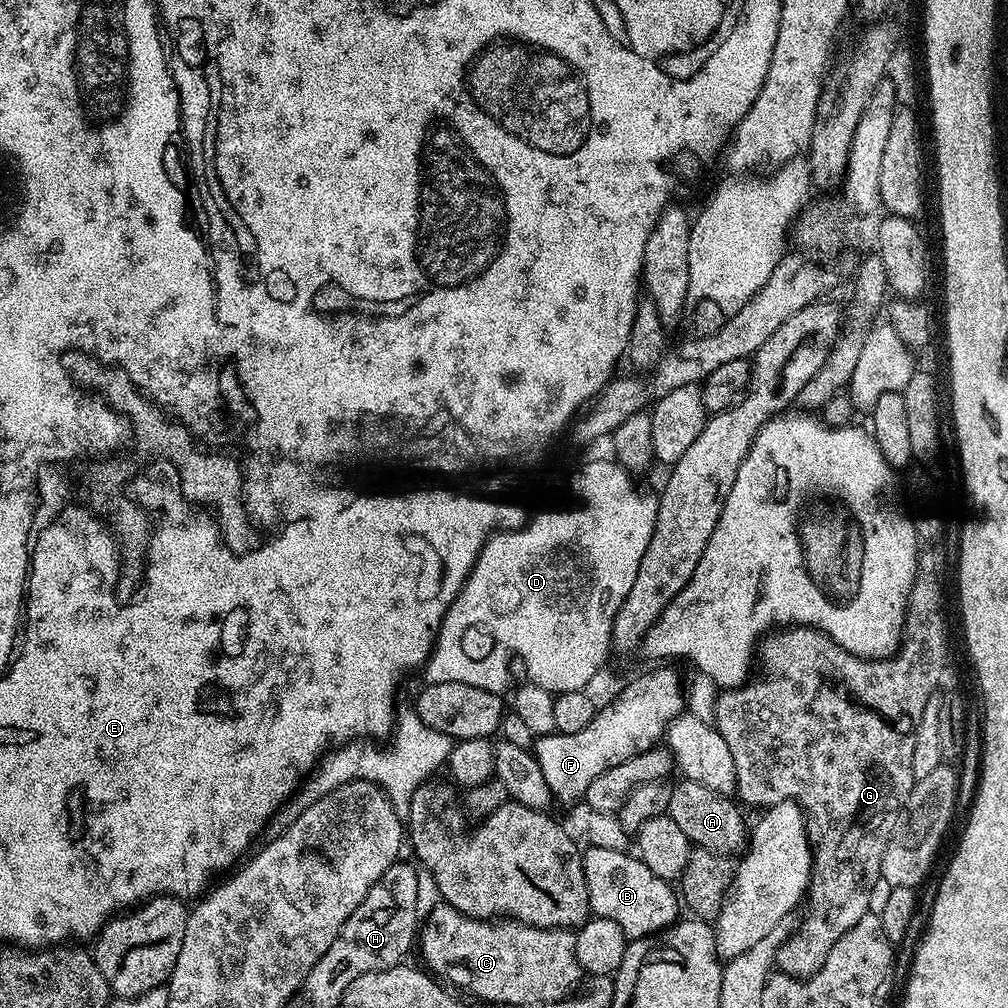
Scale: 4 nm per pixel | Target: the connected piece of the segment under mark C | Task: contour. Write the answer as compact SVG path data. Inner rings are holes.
M443 902L437 903L427 913L425 920L428 921L425 924L423 921L418 932L418 952L420 948L424 955L423 963L449 985L457 984L460 988L469 988L480 1000L489 1000L492 1004L546 1006L550 1002L568 999L581 987L579 984L582 969L576 957L575 931L566 928L535 928L507 918L499 922L477 920L471 916L463 916L457 908Z

